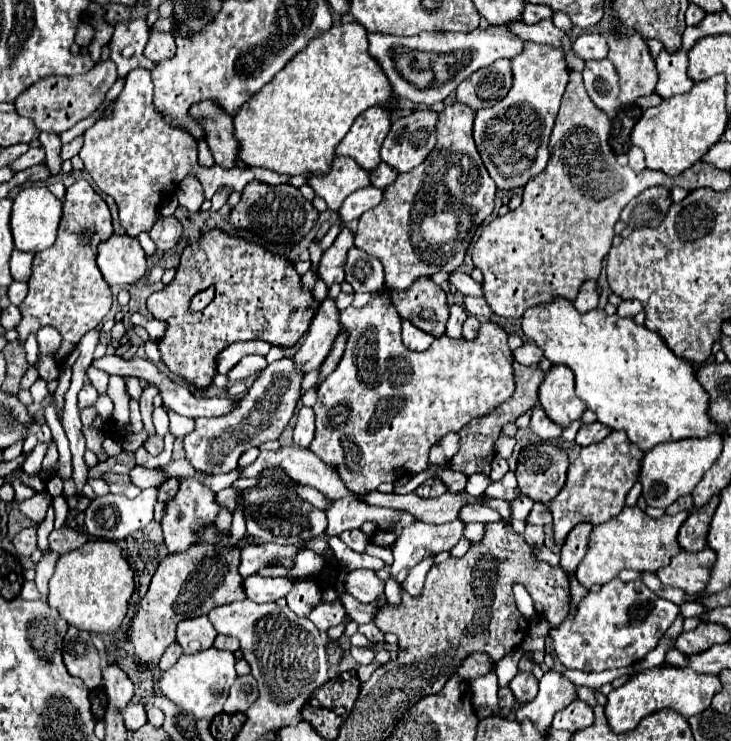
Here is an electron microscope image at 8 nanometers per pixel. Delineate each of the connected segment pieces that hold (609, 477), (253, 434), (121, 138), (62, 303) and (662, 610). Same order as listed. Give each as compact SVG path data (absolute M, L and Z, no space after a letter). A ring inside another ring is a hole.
M620 430L608 434L608 438L604 438L602 442L580 450L576 462L568 468L568 480L564 488L550 504L550 512L554 518L554 542L558 548L562 548L568 532L576 524L608 522L626 506L626 494L638 478L642 456L642 450L632 444Z
M284 356L268 364L254 380L250 392L236 400L230 414L222 414L216 418L194 418L194 432L184 438L188 462L196 470L222 474L234 470L238 466L240 454L244 454L248 448L260 446L268 440L278 440L302 396L302 380L304 374L296 374L296 362L292 362L292 358Z
M136 68L126 76L126 86L118 96L112 114L104 120L98 120L84 132L84 148L80 158L90 176L96 180L98 188L116 200L120 210L120 224L130 236L138 236L142 230L152 228L156 210L171 199L186 174L200 176L204 197L208 200L223 185L242 192L244 186L252 180L266 184L284 184L290 180L290 176L282 176L266 168L224 170L216 164L210 170L202 168L196 160L196 140L184 134L180 128L164 126L164 118L156 114L152 106L152 74L144 68ZM140 154L144 154L144 158L140 158ZM96 164L102 166L98 172L92 168Z
M76 180L64 196L64 216L60 220L56 242L52 248L34 254L28 296L20 306L22 322L16 326L20 342L42 326L54 326L62 334L62 346L56 352L56 360L62 362L74 350L78 340L102 322L112 306L112 292L96 264L96 246L110 234L112 220L106 202L92 190L88 180Z
M616 578L606 582L600 592L588 592L578 604L578 614L574 618L566 618L560 626L550 630L556 658L566 668L582 672L632 666L656 648L658 640L672 626L678 612L680 610L674 602L656 596L642 584L642 580L620 582Z

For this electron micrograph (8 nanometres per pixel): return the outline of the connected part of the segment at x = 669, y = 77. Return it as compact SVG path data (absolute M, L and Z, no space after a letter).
M662 50L656 60L656 66L658 66L658 74L660 74L660 80L656 84L656 92L662 98L686 94L688 90L692 90L694 82L686 74L686 68L688 68L686 52L678 50L678 52L670 54L670 52Z

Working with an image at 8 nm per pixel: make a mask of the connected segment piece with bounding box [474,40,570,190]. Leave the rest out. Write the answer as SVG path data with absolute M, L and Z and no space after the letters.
M530 40L524 42L524 50L520 52L518 58L512 58L510 64L512 64L512 76L514 76L512 90L496 106L478 110L476 120L474 120L476 148L484 160L484 166L488 168L492 180L496 182L498 188L504 188L504 190L522 188L532 176L536 176L540 170L544 170L548 156L550 156L548 138L550 138L550 132L552 132L552 126L554 126L554 120L556 120L556 114L560 108L564 88L568 84L568 72L570 72L564 50L556 50L554 46L534 44Z

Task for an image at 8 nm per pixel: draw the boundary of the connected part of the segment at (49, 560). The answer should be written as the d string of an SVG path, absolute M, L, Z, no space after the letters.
M52 552L52 554L44 556L36 566L36 586L38 586L38 592L40 592L40 600L48 598L48 580L54 572L56 560L58 560L58 554Z

